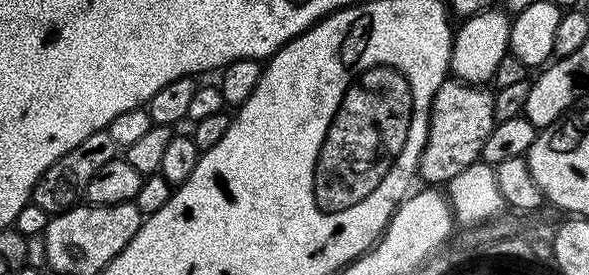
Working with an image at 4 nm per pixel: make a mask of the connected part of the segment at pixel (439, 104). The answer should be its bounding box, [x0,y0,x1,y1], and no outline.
[418,79,494,187]

